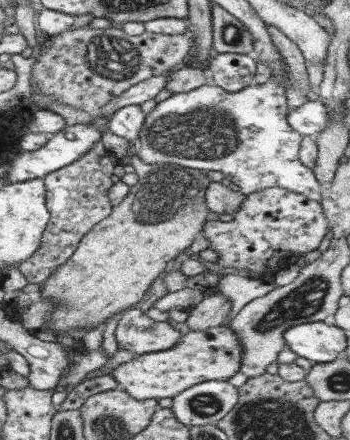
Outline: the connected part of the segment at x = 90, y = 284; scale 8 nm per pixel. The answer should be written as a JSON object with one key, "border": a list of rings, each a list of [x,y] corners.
{"border":[[[137,154],[132,155],[130,164],[138,174],[138,183],[123,200],[114,203],[110,215],[94,225],[79,241],[74,253],[41,284],[38,295],[58,304],[46,323],[52,332],[72,332],[86,326],[94,329],[139,303],[156,278],[164,273],[166,263],[201,238],[203,227],[214,220],[215,214],[205,202],[205,189],[210,181],[204,171],[186,170],[173,164],[144,163]]]}

